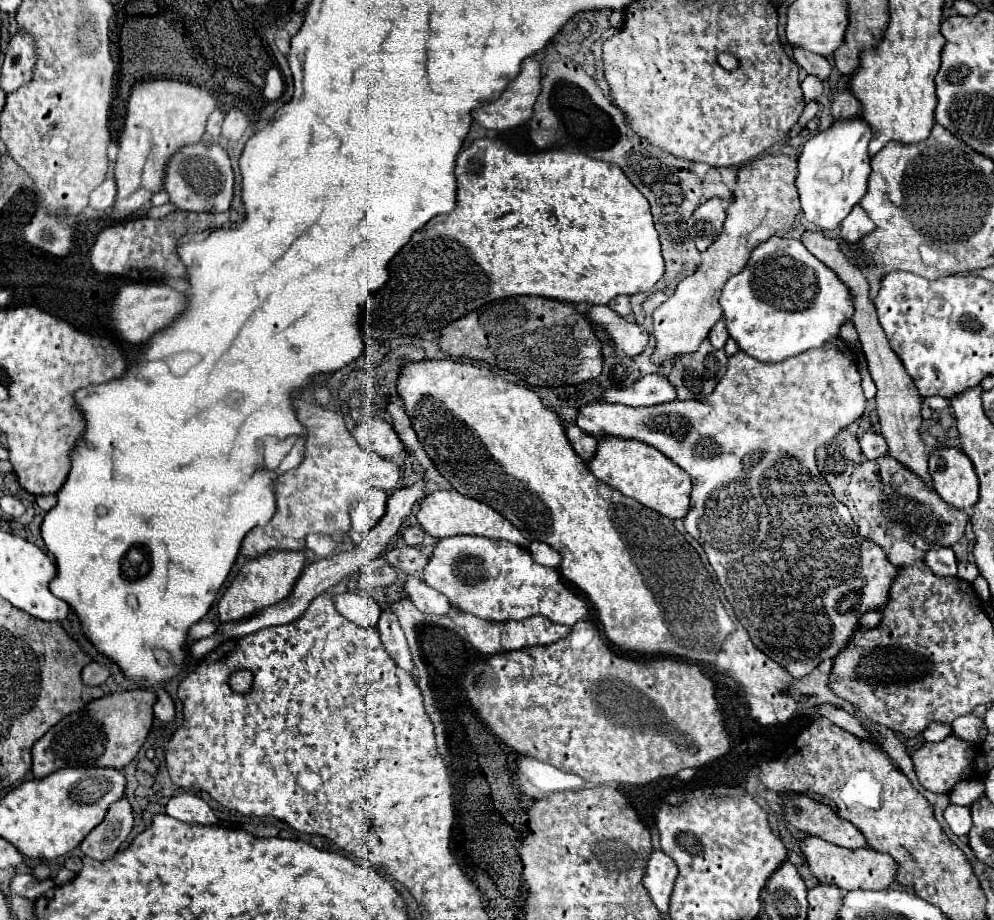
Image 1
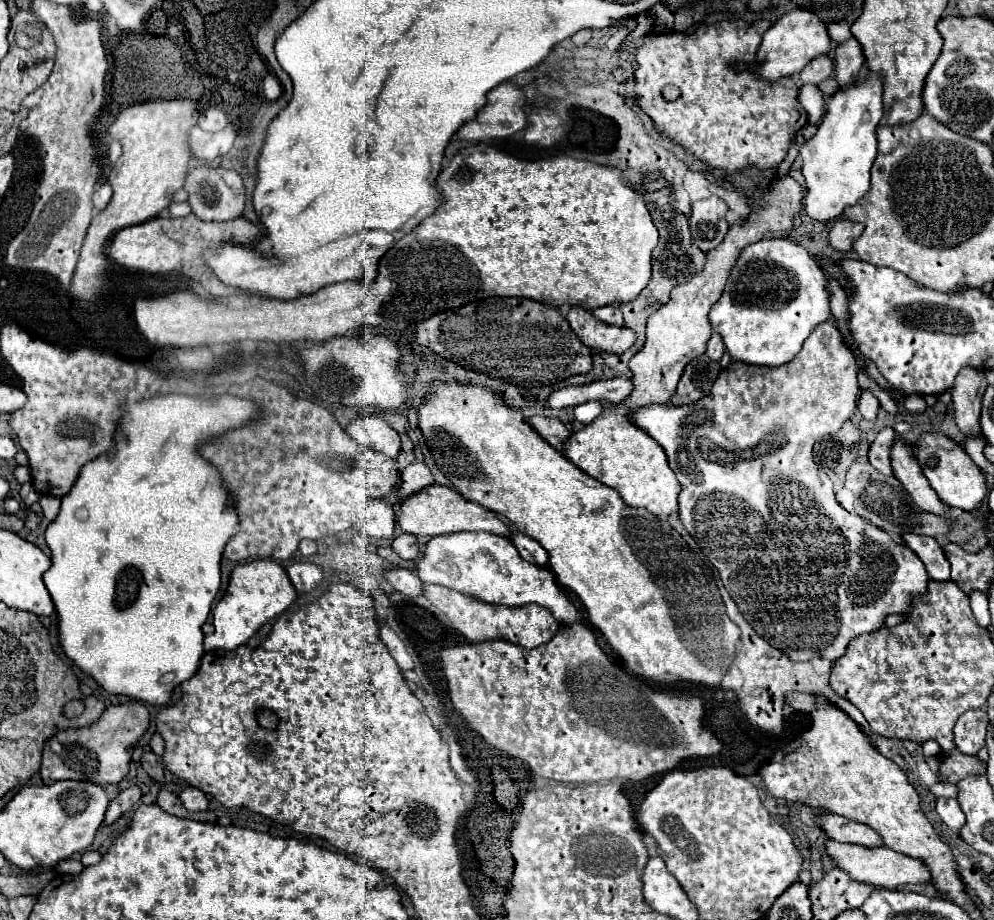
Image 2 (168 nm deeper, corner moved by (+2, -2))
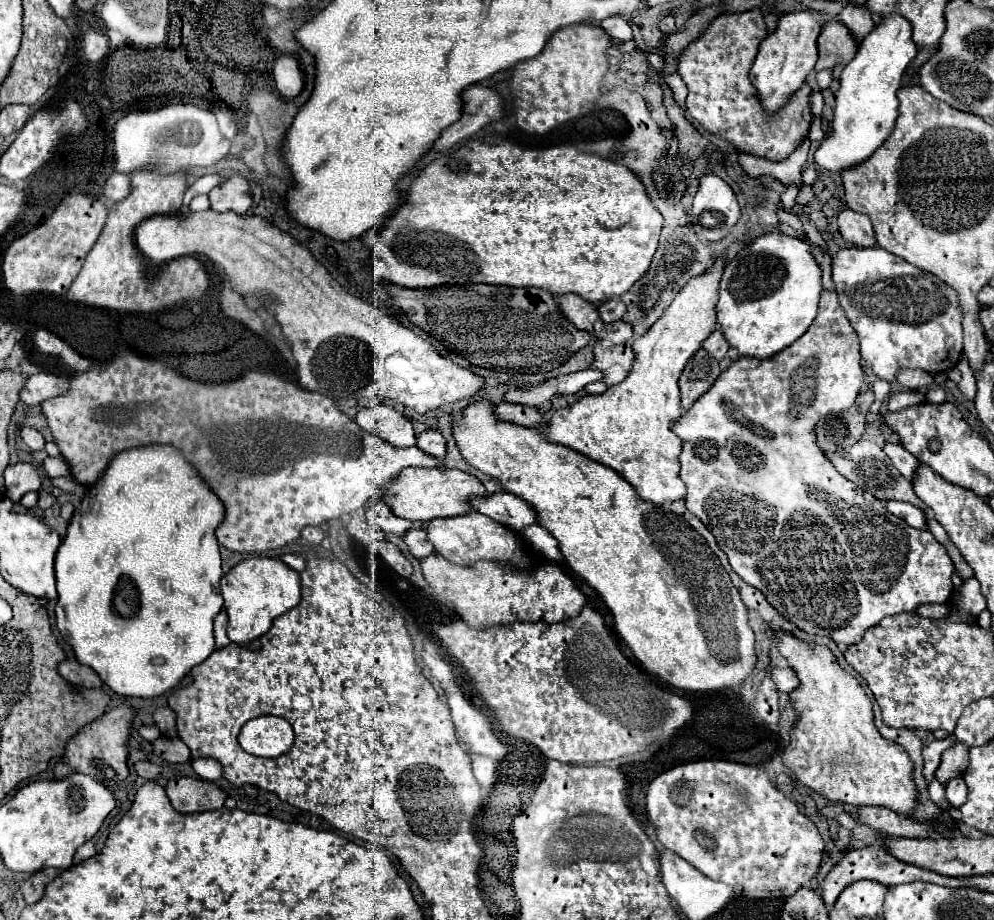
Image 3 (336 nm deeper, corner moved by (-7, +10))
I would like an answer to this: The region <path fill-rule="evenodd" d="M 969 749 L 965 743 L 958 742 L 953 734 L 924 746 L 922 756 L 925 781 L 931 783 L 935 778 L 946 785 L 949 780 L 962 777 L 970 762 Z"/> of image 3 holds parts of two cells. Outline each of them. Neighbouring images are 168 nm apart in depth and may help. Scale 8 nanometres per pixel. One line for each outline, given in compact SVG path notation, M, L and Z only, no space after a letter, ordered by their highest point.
M949 734L949 737L945 739L935 739L926 747L922 749L923 756L923 775L925 775L925 781L931 783L933 781L936 770L939 768L940 759L943 752L952 745L958 743L958 739L953 734Z
M955 743L941 755L939 768L934 778L941 784L946 785L955 777L962 777L969 765L969 749L965 743Z

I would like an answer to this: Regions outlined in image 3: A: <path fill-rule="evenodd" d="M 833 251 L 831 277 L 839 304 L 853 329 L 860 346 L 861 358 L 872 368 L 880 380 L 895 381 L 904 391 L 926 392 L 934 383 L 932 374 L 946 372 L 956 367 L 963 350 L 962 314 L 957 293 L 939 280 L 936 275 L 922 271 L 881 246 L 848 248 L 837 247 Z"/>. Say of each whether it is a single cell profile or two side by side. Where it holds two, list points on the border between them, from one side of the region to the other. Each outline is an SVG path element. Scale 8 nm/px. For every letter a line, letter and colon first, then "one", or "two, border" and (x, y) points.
A: two, border (931, 374), (919, 368), (901, 369), (895, 375), (896, 379)

